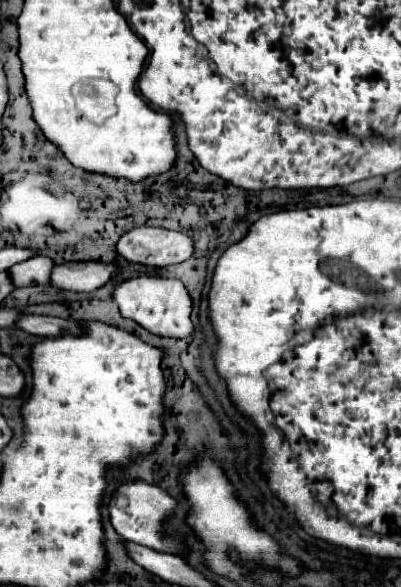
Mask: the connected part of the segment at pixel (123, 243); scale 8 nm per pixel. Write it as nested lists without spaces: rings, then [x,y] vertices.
[[[138,226],[120,236],[116,242],[116,252],[128,262],[162,268],[188,260],[194,246],[182,232],[156,226]]]

